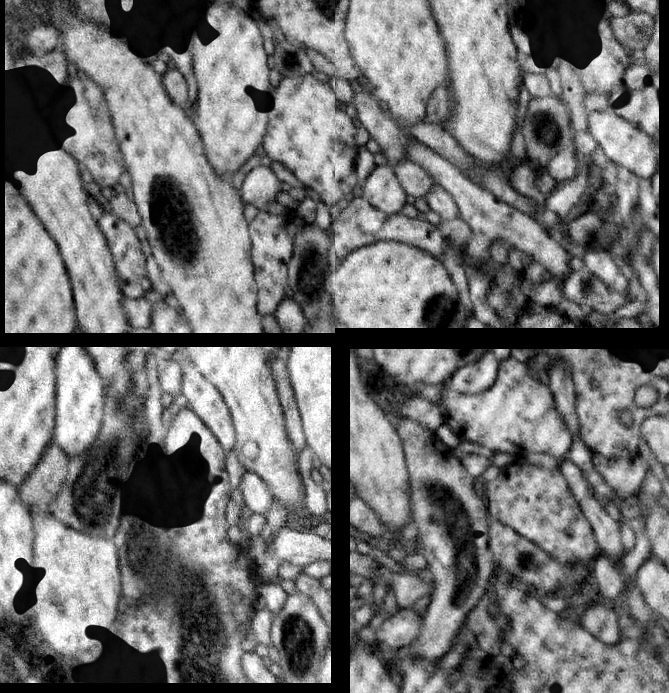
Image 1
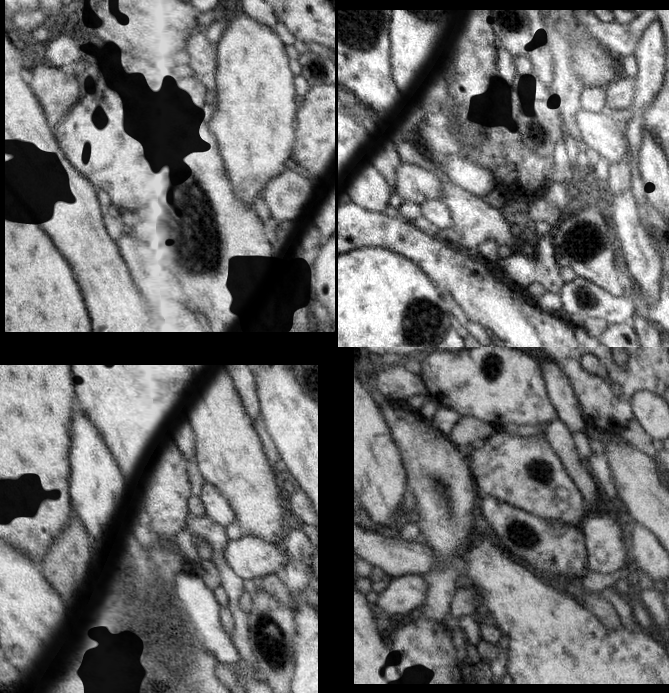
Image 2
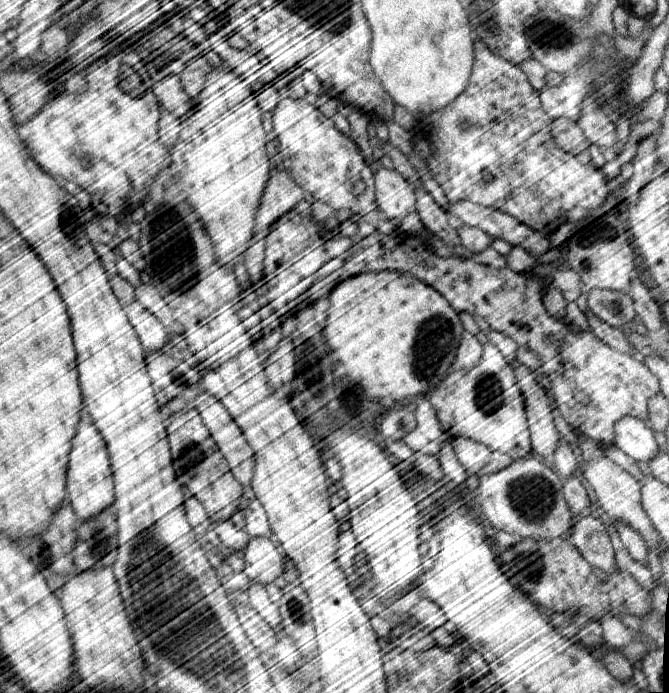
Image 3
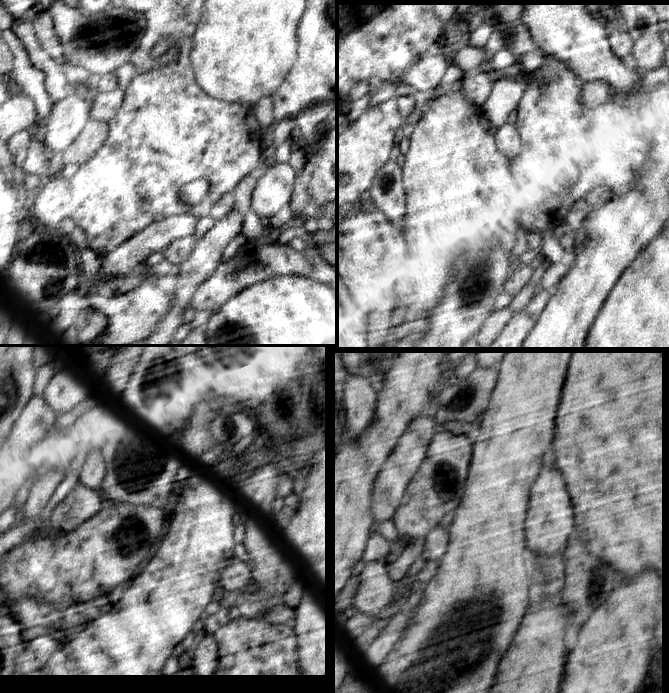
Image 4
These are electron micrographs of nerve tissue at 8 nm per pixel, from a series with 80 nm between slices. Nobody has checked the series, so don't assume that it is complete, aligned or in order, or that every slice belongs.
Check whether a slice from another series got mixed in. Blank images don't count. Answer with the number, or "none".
none

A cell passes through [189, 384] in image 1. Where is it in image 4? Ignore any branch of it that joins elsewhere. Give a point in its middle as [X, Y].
[391, 480]

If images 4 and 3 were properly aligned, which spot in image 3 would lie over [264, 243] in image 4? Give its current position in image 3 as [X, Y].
[402, 242]

